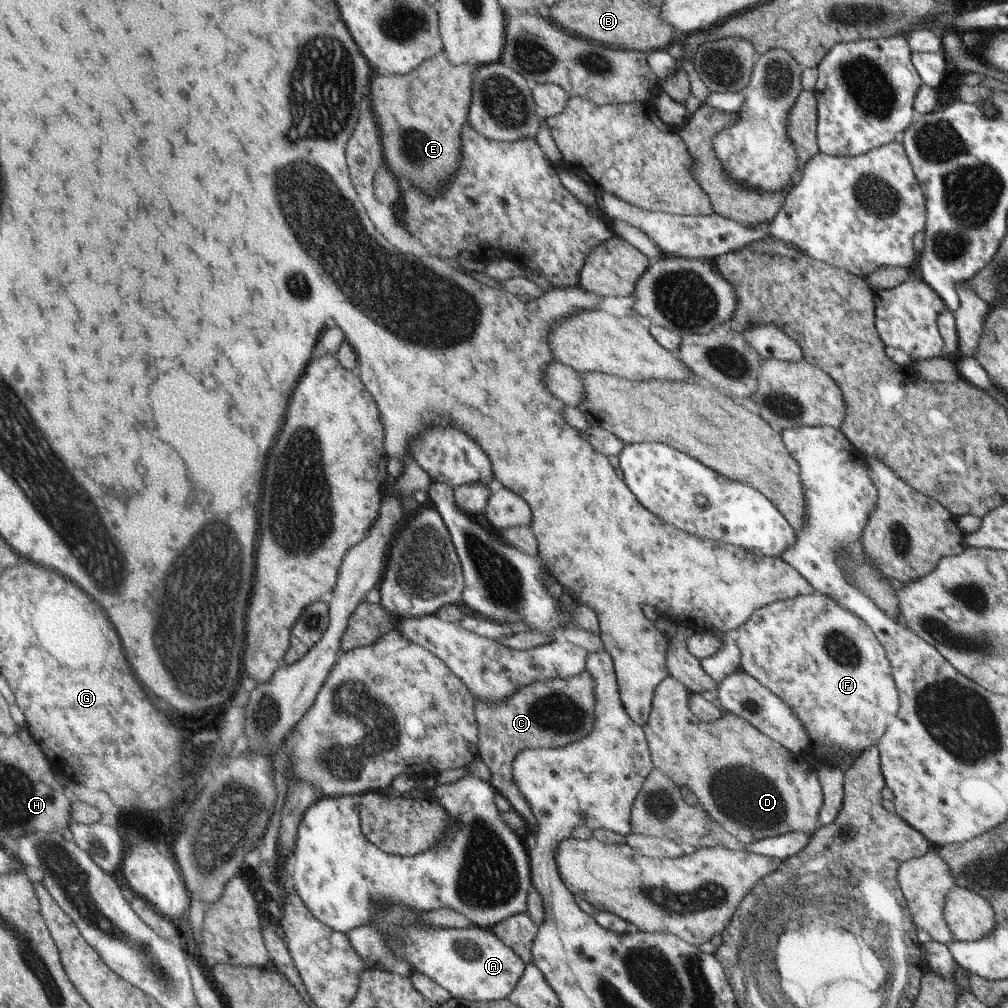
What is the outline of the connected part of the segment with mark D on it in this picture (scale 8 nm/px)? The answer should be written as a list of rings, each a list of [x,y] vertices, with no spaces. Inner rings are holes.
[[[670,674],[655,692],[650,721],[642,726],[646,730],[655,768],[668,775],[680,788],[688,788],[708,815],[746,845],[784,833],[813,833],[820,826],[823,792],[812,764],[737,714],[722,710],[726,715],[719,722],[703,721],[691,711],[689,696],[683,683]]]

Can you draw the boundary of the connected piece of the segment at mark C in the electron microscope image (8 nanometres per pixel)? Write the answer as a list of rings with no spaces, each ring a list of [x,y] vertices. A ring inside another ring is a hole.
[[[582,671],[569,679],[547,679],[526,684],[514,695],[501,698],[496,703],[475,700],[477,718],[478,758],[490,770],[492,784],[504,793],[512,808],[527,822],[532,836],[537,832],[537,822],[528,803],[514,784],[511,763],[524,749],[557,749],[587,737],[595,727],[595,678],[590,671]]]

